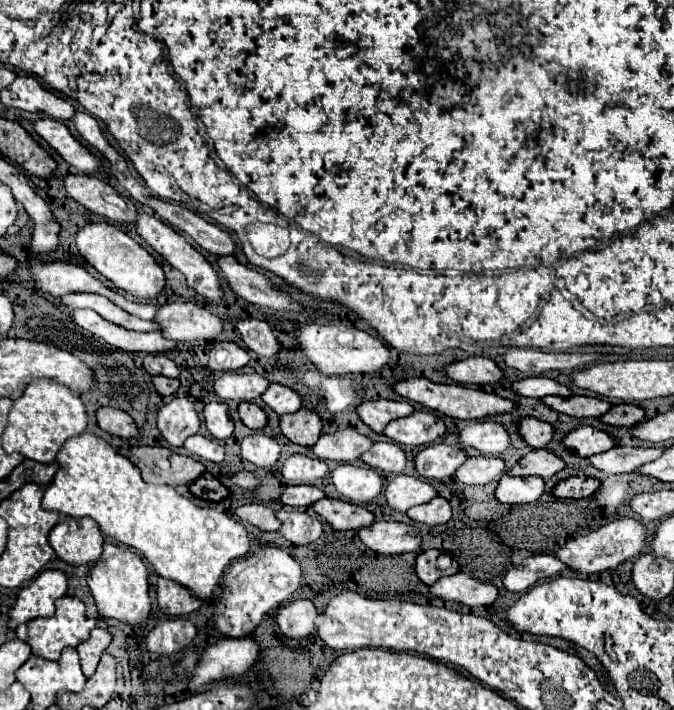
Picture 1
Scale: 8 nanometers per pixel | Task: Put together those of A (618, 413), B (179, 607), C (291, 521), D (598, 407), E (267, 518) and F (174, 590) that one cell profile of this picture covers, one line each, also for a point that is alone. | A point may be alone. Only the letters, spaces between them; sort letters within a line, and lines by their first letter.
A
B F
C
D
E

